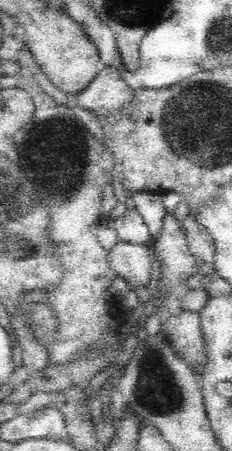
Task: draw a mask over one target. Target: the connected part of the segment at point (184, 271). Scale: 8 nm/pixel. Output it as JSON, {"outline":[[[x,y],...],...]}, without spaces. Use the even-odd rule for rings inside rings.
{"outline":[[[167,213],[163,222],[163,232],[150,244],[152,256],[161,263],[162,282],[168,293],[161,310],[161,322],[175,312],[182,310],[181,300],[187,293],[186,279],[196,270],[195,258],[189,251],[189,245],[183,226],[171,213]]]}

